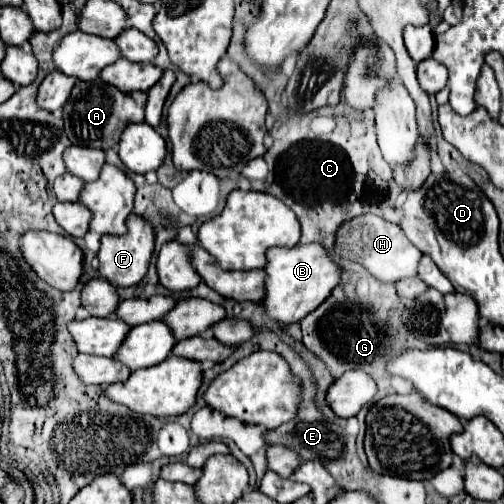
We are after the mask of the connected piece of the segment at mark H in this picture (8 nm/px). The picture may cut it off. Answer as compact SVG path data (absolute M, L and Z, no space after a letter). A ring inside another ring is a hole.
M361 215L357 219L347 221L337 231L335 253L339 257L361 263L379 281L399 281L405 277L415 277L419 259L423 257L423 253L407 239L407 235L403 233L403 229L399 225L389 223L377 215Z

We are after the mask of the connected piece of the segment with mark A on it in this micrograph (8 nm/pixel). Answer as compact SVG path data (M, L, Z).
M101 79L81 81L73 87L71 97L67 99L67 103L63 107L67 137L73 145L95 147L95 149L107 151L119 143L119 135L127 125L143 123L145 103L147 103L147 93L143 93L143 91L123 93L117 87L103 83Z

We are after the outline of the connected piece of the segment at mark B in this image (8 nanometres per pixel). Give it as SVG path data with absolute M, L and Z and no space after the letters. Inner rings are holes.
M305 243L295 247L271 247L267 251L267 279L265 289L267 295L263 299L265 311L271 319L281 325L297 323L311 311L315 311L339 285L341 267L327 255L325 247L319 243Z

